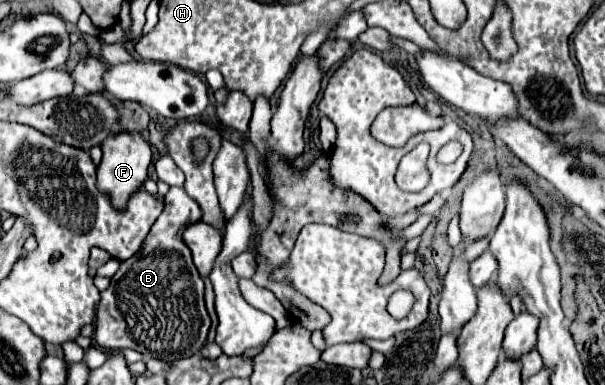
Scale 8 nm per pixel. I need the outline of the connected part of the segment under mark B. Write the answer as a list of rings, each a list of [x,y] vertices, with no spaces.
[[[171,187],[165,195],[165,209],[155,221],[149,239],[145,245],[121,263],[119,271],[111,277],[111,285],[101,293],[101,301],[97,307],[97,321],[95,321],[95,341],[99,347],[109,351],[119,349],[135,349],[147,357],[161,359],[161,361],[177,361],[181,357],[191,357],[201,351],[207,343],[207,333],[211,327],[205,299],[203,299],[203,281],[197,269],[181,269],[191,265],[191,251],[181,239],[181,231],[189,225],[189,221],[201,221],[201,207],[195,199],[191,199],[183,189]]]

